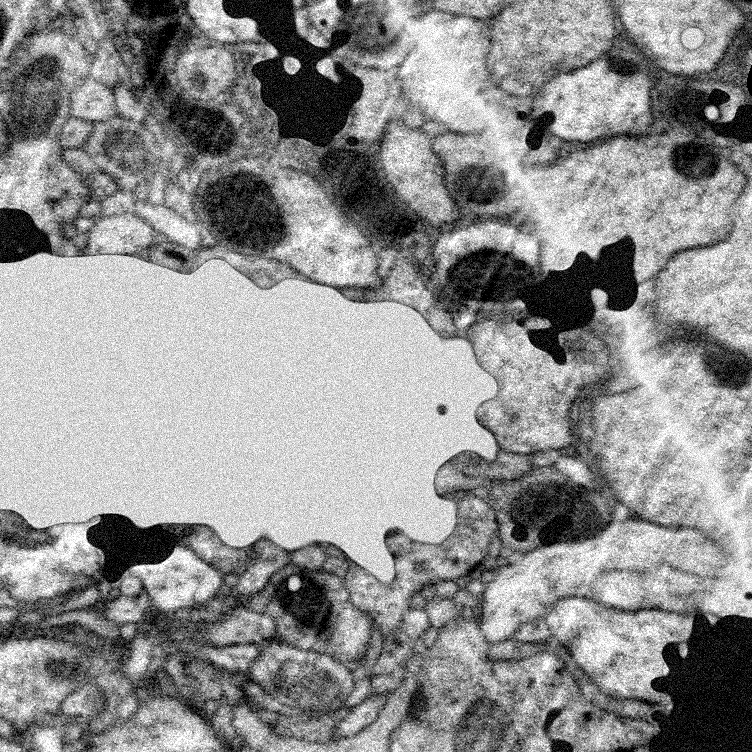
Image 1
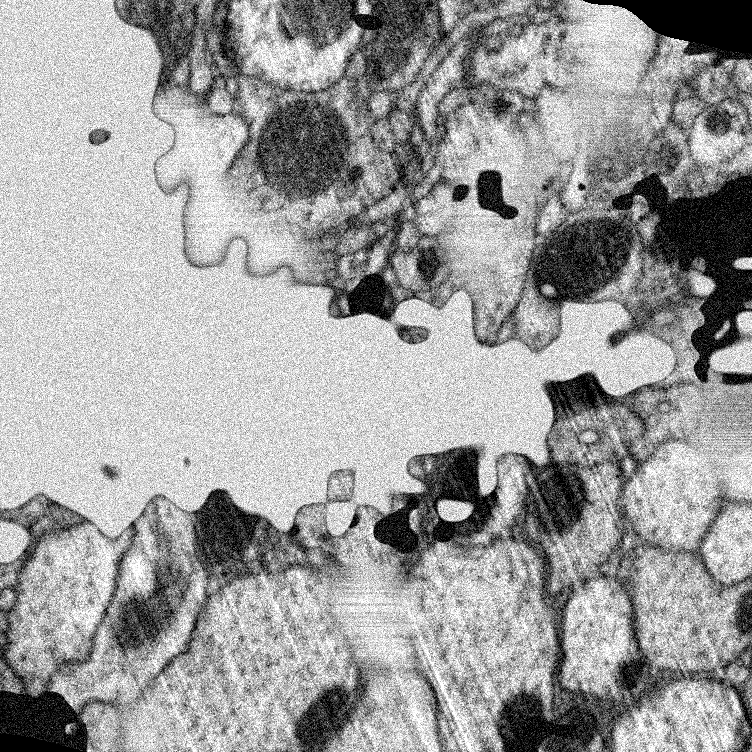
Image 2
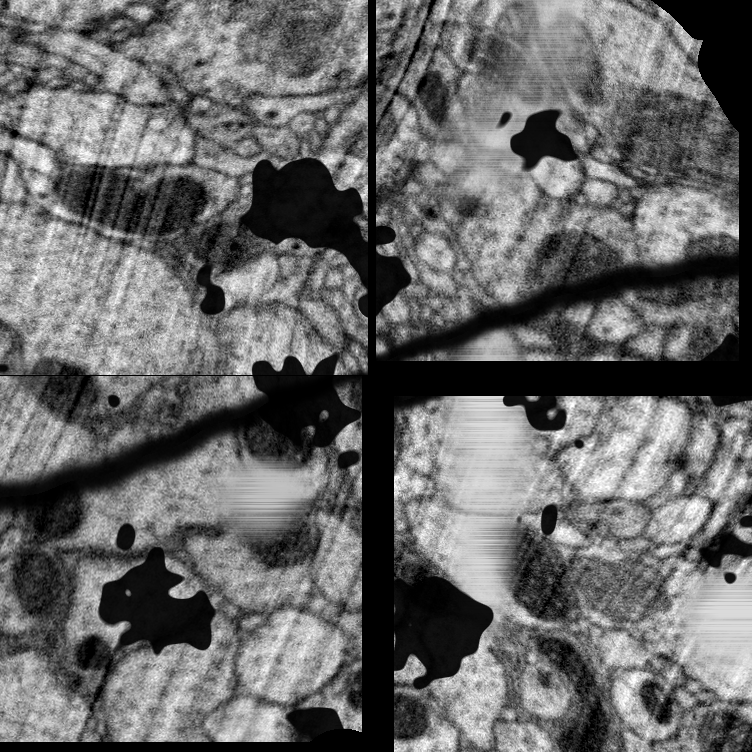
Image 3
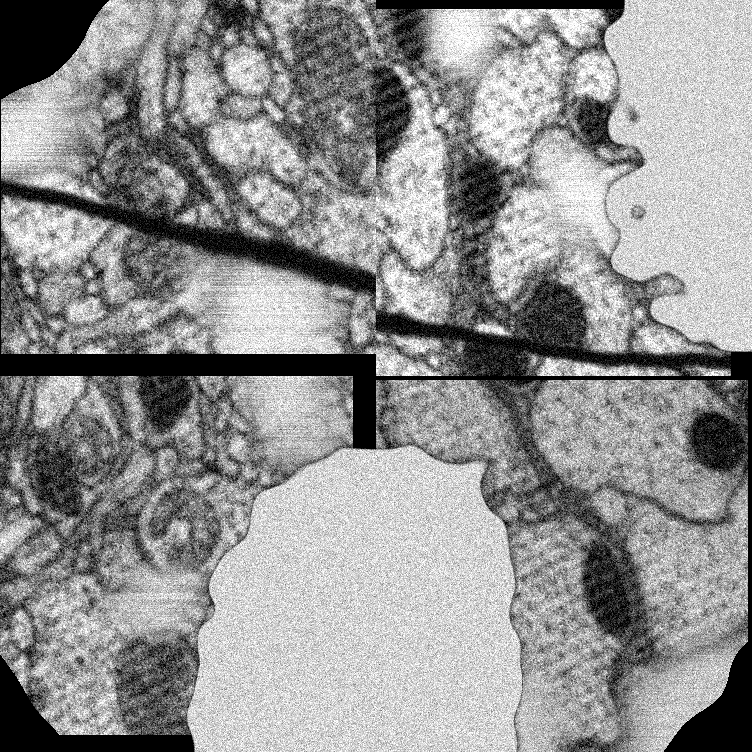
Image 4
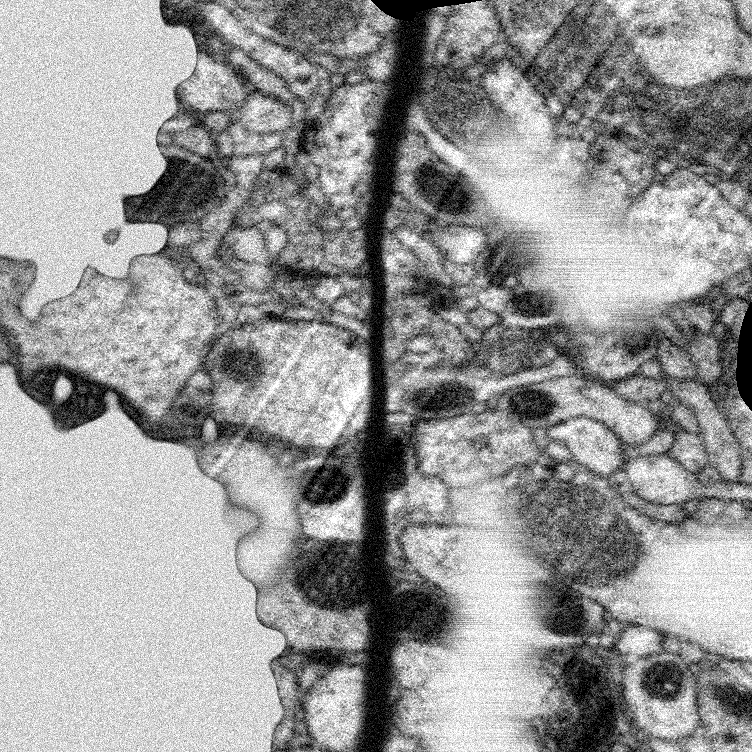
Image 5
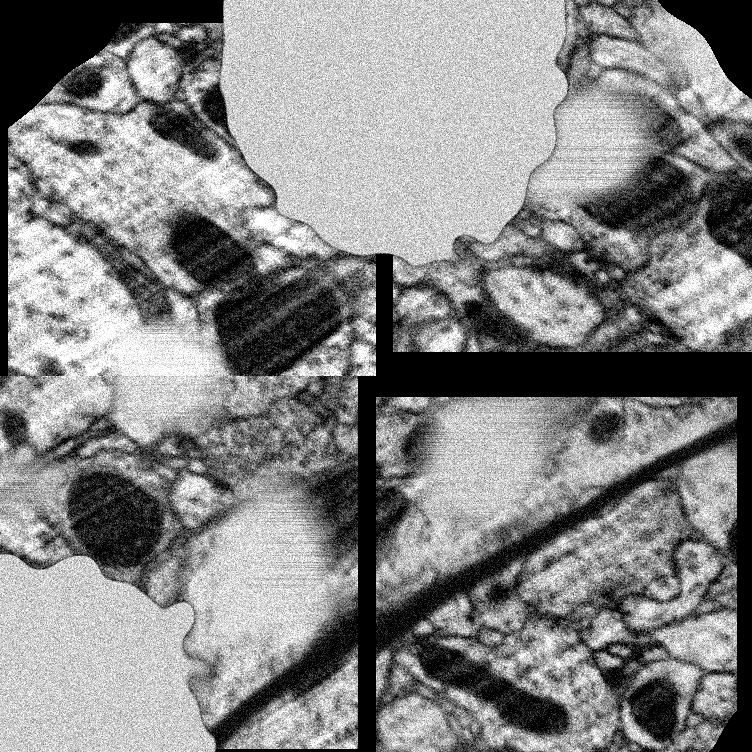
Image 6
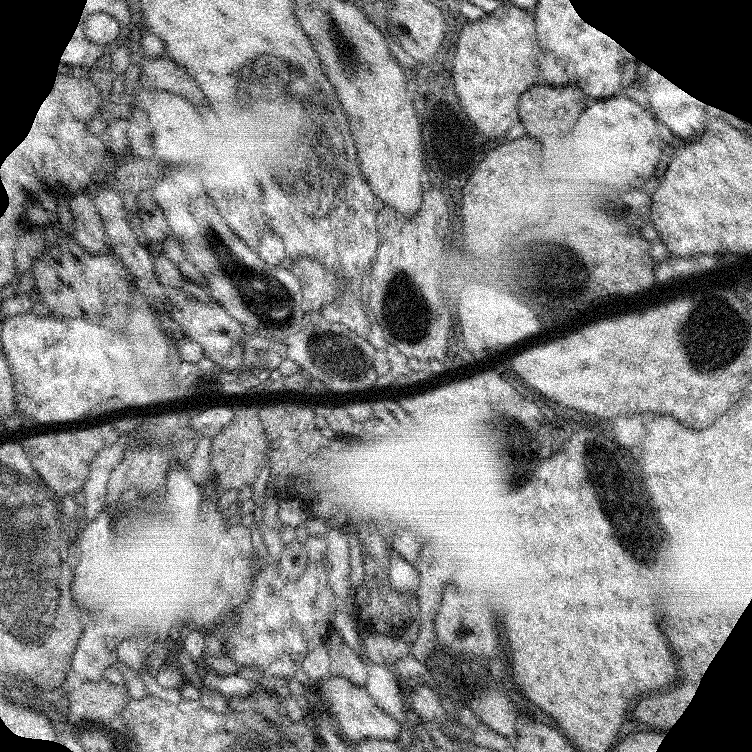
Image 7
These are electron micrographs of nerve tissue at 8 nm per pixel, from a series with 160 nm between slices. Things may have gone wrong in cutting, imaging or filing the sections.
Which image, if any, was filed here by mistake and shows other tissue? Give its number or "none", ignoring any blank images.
6

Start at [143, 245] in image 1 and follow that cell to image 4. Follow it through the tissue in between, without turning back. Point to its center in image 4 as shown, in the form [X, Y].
[246, 69]

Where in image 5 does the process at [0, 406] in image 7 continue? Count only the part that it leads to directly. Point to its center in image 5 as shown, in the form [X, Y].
[745, 199]

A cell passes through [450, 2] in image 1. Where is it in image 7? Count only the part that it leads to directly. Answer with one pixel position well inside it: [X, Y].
[676, 97]

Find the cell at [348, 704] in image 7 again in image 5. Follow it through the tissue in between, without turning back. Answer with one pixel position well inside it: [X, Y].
[203, 85]

